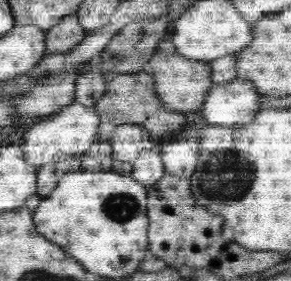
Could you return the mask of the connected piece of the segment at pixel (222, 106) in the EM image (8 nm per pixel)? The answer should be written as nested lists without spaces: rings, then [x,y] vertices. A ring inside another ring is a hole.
[[[235,79],[231,82],[216,84],[209,90],[207,99],[202,107],[202,115],[207,119],[207,124],[215,125],[239,125],[249,123],[255,119],[255,115],[261,109],[261,95],[257,93],[257,87],[253,81],[247,79]]]

